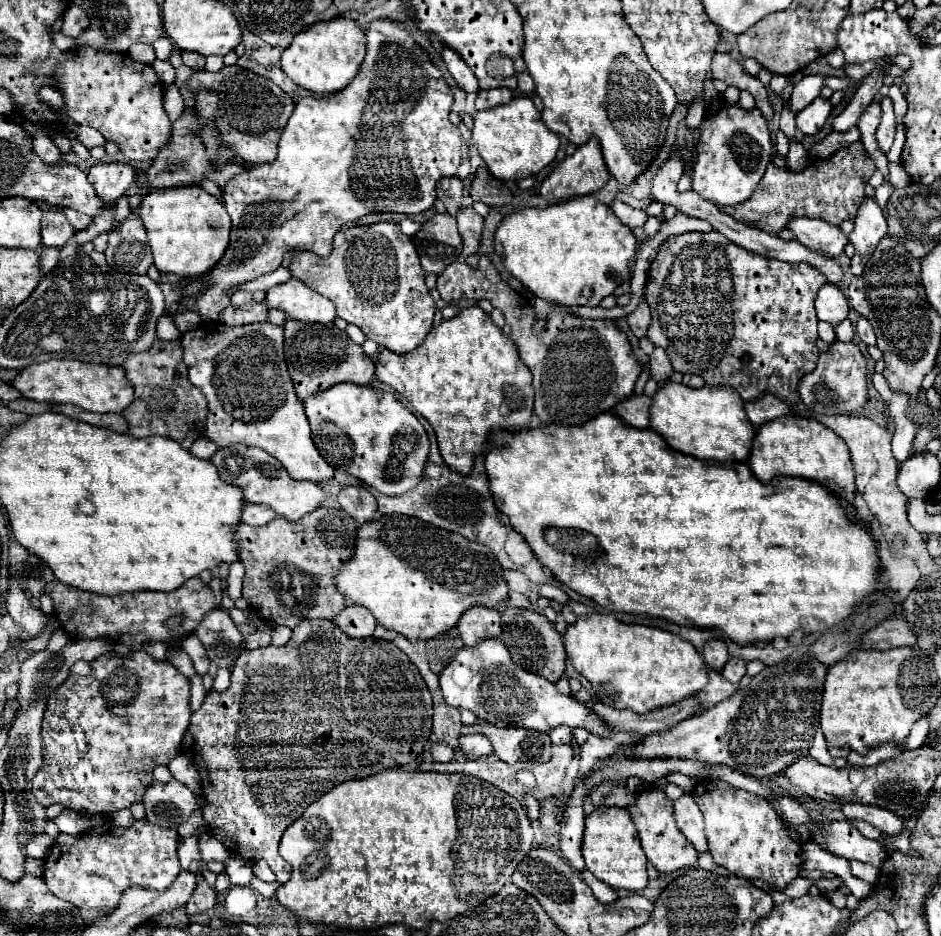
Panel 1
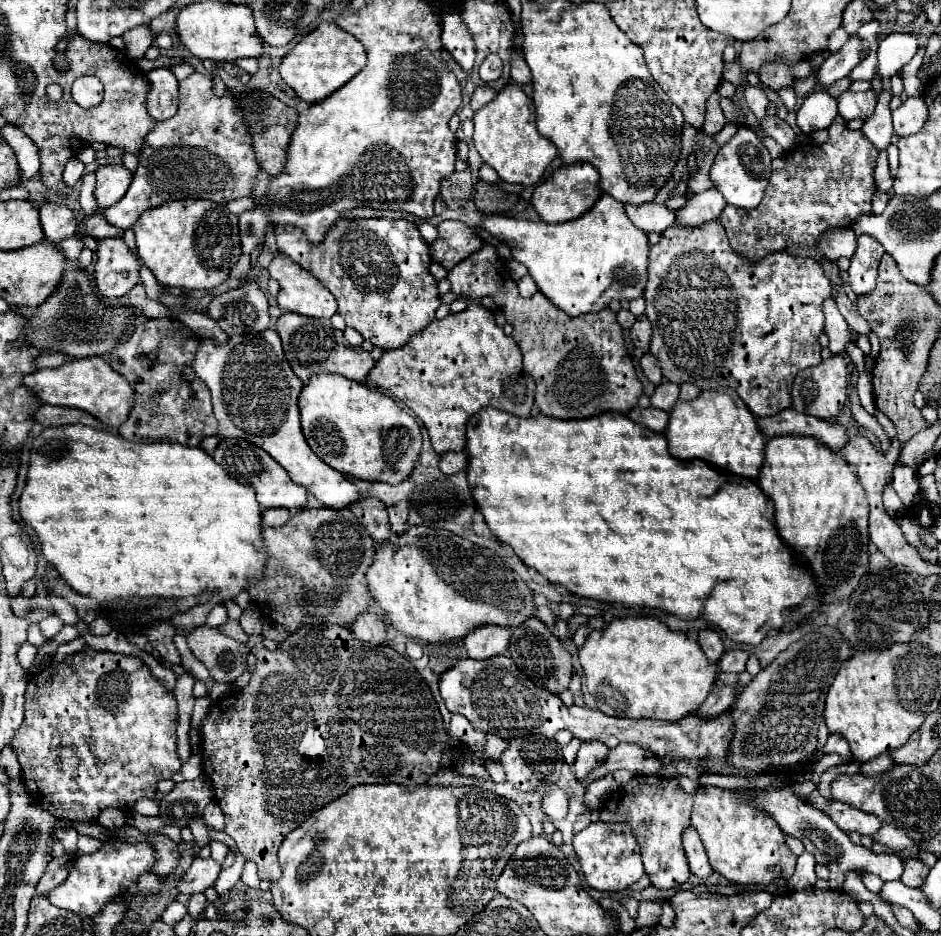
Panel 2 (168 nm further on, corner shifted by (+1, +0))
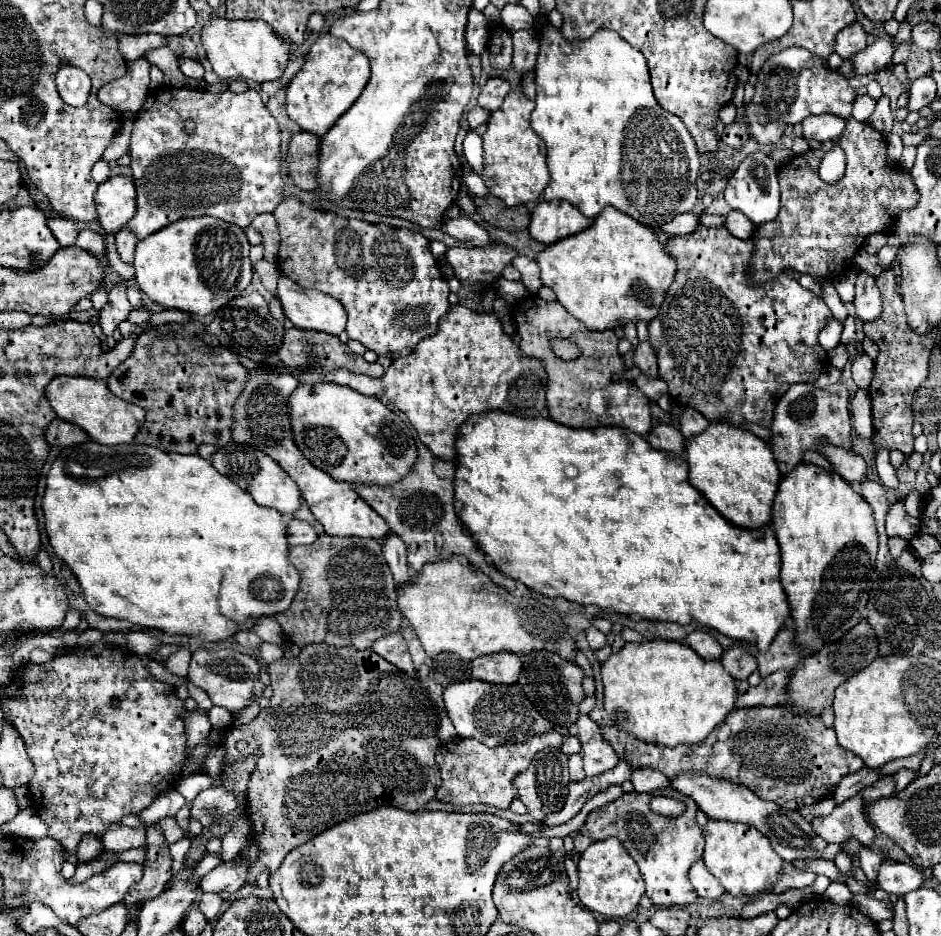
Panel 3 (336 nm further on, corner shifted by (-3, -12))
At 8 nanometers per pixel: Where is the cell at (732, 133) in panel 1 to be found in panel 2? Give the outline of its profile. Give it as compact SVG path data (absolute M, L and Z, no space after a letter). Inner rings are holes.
M747 124L739 126L733 140L729 140L721 146L721 150L717 152L713 166L709 170L711 182L723 194L727 204L733 204L737 208L747 208L747 210L755 208L761 202L763 190L769 182L769 174L771 174L771 156L765 150L765 146L761 144L759 134Z

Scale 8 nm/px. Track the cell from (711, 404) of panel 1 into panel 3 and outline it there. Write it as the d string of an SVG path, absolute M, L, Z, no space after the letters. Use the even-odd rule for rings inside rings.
M711 422L709 430L699 434L697 438L687 440L685 458L689 464L689 482L693 482L693 486L697 486L697 490L701 490L701 494L705 494L705 498L715 506L715 510L725 514L725 518L731 524L735 524L739 528L747 528L747 530L759 530L761 526L771 524L773 500L777 494L781 472L777 468L771 448L765 440L757 438L755 434L751 434L747 430L739 430L733 424Z

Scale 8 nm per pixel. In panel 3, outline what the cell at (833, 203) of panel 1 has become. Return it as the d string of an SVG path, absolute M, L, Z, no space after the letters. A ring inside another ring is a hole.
M849 118L839 142L847 154L847 172L835 186L825 184L817 174L819 162L827 152L825 144L819 150L793 156L779 168L781 212L773 222L759 226L751 238L755 244L753 284L765 282L785 268L797 268L797 272L817 278L841 276L851 270L853 256L867 236L891 230L893 220L903 210L917 206L919 192L911 172L891 168L887 162L887 142L881 132L867 122Z

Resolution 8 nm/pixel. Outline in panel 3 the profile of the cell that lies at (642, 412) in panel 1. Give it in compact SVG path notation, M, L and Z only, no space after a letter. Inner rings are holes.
M659 424L657 428L653 428L647 434L647 442L653 448L657 448L657 450L675 452L675 454L683 454L685 452L685 438L683 438L683 434L671 424Z

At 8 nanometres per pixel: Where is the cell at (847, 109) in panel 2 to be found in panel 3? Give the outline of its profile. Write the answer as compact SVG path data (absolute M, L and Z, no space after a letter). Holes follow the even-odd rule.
M785 48L779 54L771 56L757 76L755 96L745 106L749 138L759 144L777 144L783 136L785 126L799 124L809 114L831 112L847 120L853 108L853 96L847 92L855 92L849 86L849 80L837 70L829 68L827 62L815 58L805 48Z

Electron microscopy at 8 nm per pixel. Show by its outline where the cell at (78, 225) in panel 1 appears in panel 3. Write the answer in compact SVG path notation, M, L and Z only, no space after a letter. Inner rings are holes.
M121 228L117 234L117 250L119 250L119 256L123 262L133 262L133 252L135 252L135 246L139 242L139 238L129 230L129 228Z

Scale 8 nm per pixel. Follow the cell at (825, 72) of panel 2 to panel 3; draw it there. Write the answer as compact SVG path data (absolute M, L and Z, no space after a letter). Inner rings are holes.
M877 38L873 44L869 44L865 50L855 54L851 60L855 64L855 74L865 76L871 72L883 70L895 52L895 38Z

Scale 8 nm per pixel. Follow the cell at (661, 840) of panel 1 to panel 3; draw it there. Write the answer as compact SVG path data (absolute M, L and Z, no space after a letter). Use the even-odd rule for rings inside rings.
M669 786L661 790L653 790L651 794L629 792L601 808L595 808L585 820L585 824L581 826L581 834L589 836L593 842L599 842L611 836L617 838L637 862L641 876L645 880L645 888L647 888L645 894L651 898L655 906L665 906L665 908L687 906L699 898L687 878L687 872L693 862L703 858L703 844L705 844L705 836L695 822L695 814L697 814L697 808L693 806L693 802L689 802L689 798L685 798L683 794L671 792ZM653 796L669 796L669 798L681 800L685 804L685 812L681 816L655 814L649 808L649 800Z

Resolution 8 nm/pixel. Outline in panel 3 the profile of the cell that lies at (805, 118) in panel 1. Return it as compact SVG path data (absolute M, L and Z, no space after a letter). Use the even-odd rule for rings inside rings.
M835 114L809 116L803 122L803 136L819 140L819 142L837 140L843 134L843 128L845 128L845 120L837 118Z

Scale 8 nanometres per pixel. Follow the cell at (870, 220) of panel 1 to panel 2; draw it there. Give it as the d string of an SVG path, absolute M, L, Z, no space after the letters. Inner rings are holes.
M857 236L857 250L847 270L847 282L855 294L869 294L869 290L873 290L877 278L877 262L883 254L885 250L881 242L877 242L873 236Z

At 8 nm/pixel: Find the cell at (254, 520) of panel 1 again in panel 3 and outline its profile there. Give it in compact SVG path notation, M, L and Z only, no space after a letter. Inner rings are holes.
M291 520L287 526L287 538L289 538L289 546L309 546L317 540L319 532L315 526L301 522L301 520Z

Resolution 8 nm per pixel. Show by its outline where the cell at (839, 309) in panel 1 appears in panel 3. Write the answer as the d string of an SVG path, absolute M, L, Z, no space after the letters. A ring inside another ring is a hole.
M841 344L829 352L829 364L831 364L833 368L837 368L837 370L843 370L843 366L847 364L847 358L849 358L847 348L841 346Z

